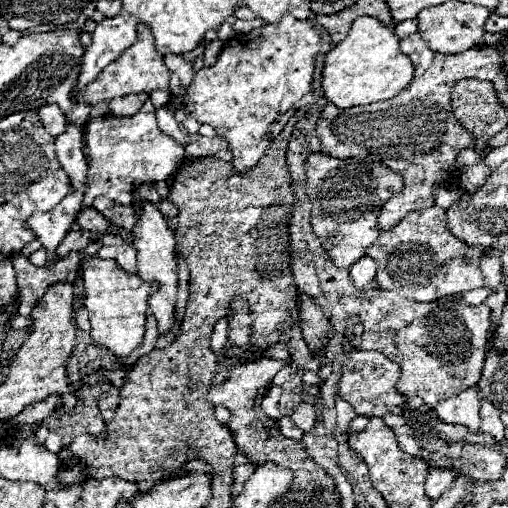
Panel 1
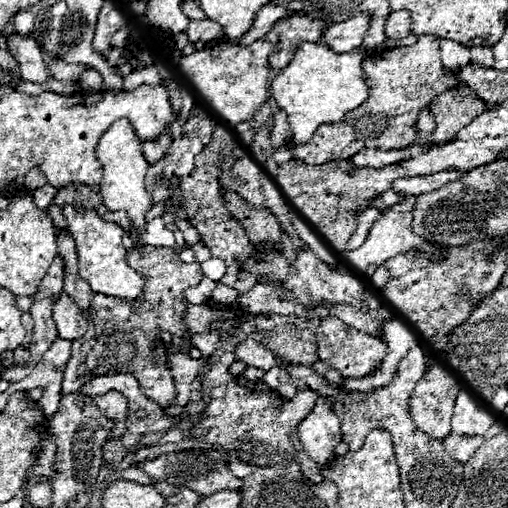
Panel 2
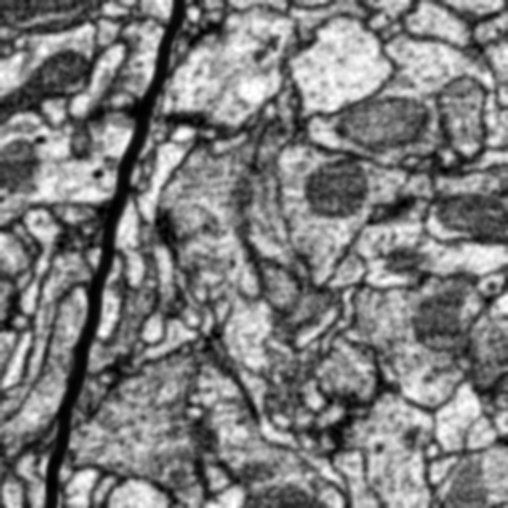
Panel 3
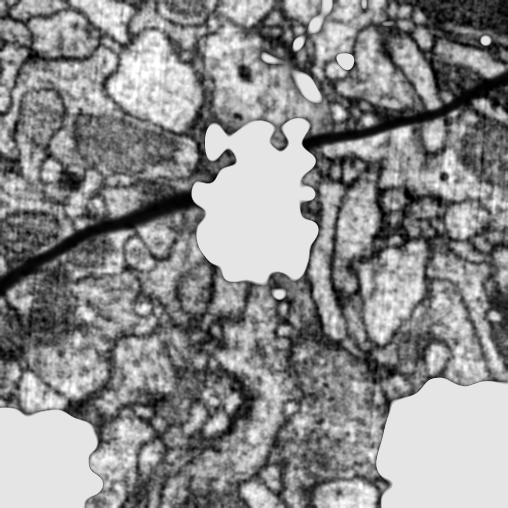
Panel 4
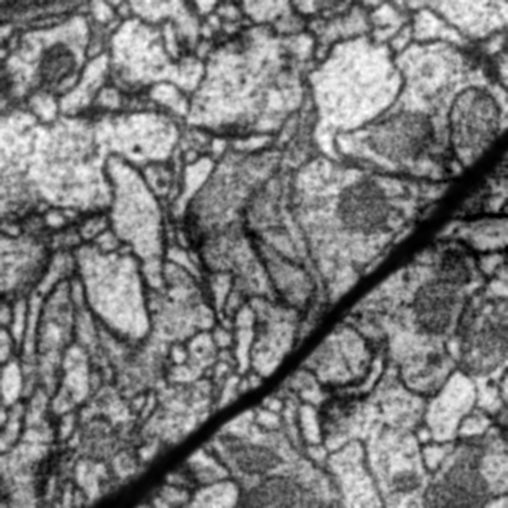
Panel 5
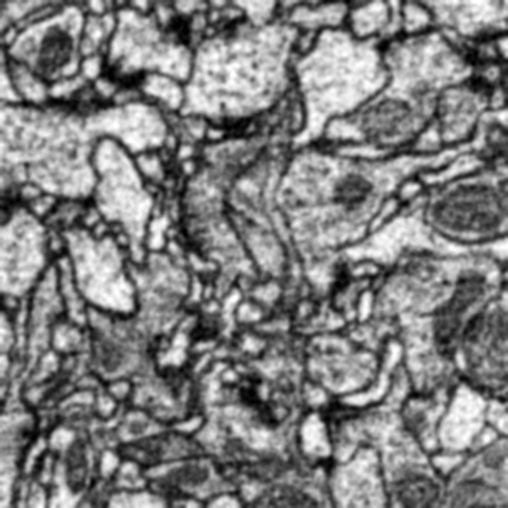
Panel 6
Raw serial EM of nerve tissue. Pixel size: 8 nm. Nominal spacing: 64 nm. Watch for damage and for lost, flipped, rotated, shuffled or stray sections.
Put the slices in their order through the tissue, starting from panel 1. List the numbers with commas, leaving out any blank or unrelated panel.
1, 4, 3, 5, 6, 2

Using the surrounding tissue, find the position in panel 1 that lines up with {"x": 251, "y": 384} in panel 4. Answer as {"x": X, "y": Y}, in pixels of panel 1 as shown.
{"x": 253, "y": 390}

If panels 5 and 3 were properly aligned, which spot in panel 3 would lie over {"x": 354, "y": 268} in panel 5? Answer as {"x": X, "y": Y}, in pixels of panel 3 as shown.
{"x": 328, "y": 250}

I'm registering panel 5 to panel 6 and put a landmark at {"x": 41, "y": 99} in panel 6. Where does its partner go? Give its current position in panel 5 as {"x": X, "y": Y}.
{"x": 47, "y": 106}

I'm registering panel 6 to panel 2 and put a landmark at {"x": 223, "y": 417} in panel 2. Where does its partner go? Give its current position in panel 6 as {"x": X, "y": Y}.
{"x": 213, "y": 426}

